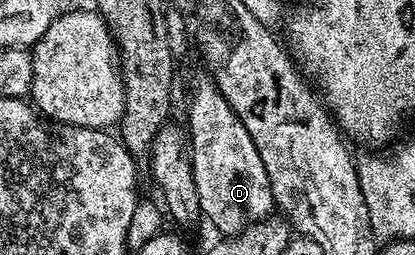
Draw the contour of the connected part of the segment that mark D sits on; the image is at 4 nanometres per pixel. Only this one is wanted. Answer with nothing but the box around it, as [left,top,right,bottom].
[186,70,276,234]

